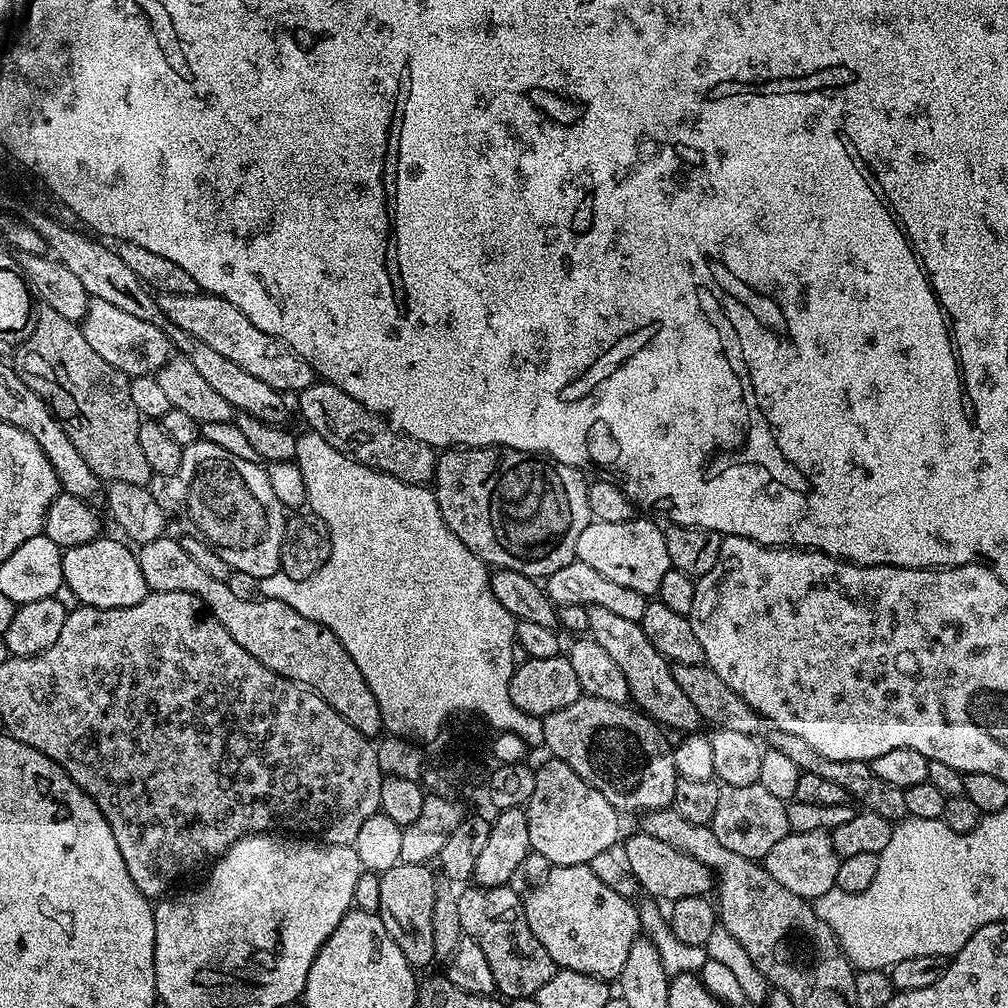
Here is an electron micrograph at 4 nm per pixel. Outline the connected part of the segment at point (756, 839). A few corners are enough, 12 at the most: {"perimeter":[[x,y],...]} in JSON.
{"perimeter":[[726,784],[710,827],[760,862],[788,836],[788,804]]}

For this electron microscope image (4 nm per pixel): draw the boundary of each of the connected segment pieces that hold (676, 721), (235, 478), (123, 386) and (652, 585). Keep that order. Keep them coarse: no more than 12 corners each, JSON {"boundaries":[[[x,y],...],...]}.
{"boundaries":[[[597,604],[591,639],[626,674],[631,703],[665,729],[702,724],[639,620]],[[183,445],[170,500],[231,571],[280,571],[267,467]],[[41,307],[15,349],[102,482],[145,485],[130,377]],[[652,518],[593,520],[576,559],[642,595],[671,570]]]}

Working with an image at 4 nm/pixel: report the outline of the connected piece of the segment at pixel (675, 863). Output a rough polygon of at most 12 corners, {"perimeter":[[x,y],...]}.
{"perimeter":[[642,830],[622,844],[625,865],[660,902],[703,896],[714,874]]}

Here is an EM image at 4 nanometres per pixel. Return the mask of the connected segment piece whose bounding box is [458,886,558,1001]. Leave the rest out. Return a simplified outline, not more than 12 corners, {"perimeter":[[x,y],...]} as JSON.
{"perimeter":[[468,886],[460,931],[496,992],[535,997],[558,970],[512,886]]}

